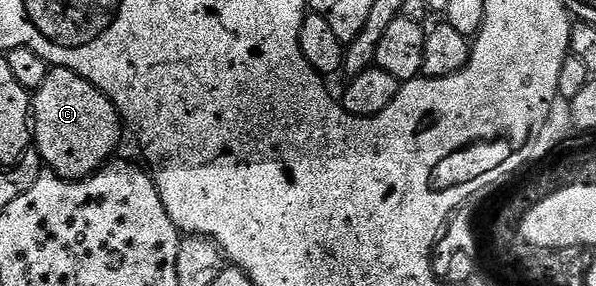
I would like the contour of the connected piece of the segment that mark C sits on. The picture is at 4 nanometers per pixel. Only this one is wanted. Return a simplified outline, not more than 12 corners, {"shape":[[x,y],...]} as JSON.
{"shape":[[47,70],[32,143],[53,174],[111,162],[124,124],[84,77]]}

